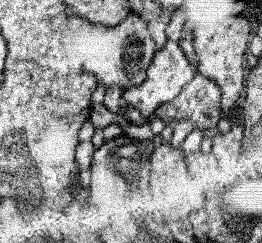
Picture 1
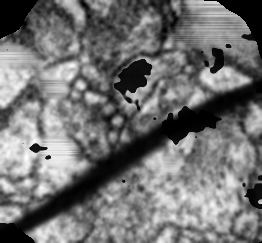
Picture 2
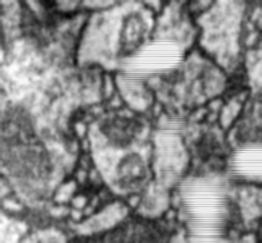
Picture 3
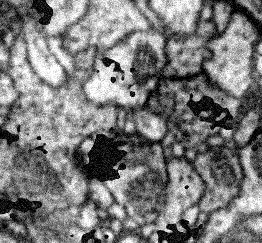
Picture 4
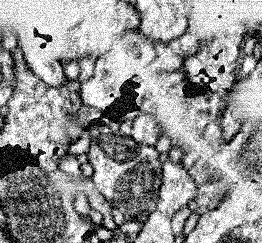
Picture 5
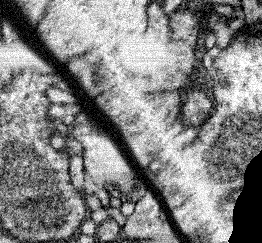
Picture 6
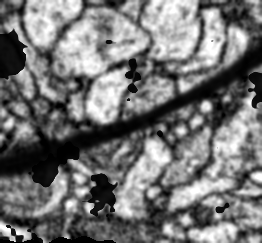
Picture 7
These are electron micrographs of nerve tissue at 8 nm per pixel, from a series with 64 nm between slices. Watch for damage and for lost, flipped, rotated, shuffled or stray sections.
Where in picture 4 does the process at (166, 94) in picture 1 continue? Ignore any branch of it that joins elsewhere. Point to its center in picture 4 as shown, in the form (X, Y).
(185, 56)

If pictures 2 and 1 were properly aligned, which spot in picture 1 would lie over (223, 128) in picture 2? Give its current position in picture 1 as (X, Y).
(14, 185)

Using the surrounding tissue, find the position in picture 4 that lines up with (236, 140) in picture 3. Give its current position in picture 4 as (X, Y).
(252, 164)

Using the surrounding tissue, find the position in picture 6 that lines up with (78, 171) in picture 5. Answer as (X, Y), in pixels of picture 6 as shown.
(74, 151)

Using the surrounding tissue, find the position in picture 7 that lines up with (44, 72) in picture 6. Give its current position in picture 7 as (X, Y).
(50, 96)

